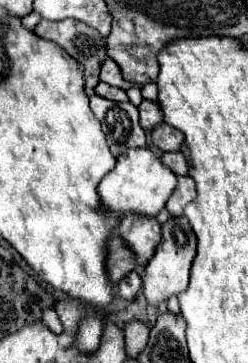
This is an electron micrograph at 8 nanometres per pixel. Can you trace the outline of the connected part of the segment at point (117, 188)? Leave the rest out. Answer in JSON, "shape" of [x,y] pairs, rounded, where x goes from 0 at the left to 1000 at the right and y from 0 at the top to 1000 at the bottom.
{"shape":[[[597,405],[565,410],[508,410],[484,421],[468,460],[411,488],[395,510],[395,537],[419,554],[419,565],[484,592],[508,592],[516,581],[589,587],[589,592],[637,592],[645,576],[669,565],[685,537],[710,521],[710,482],[653,455],[645,433],[613,421]]]}

